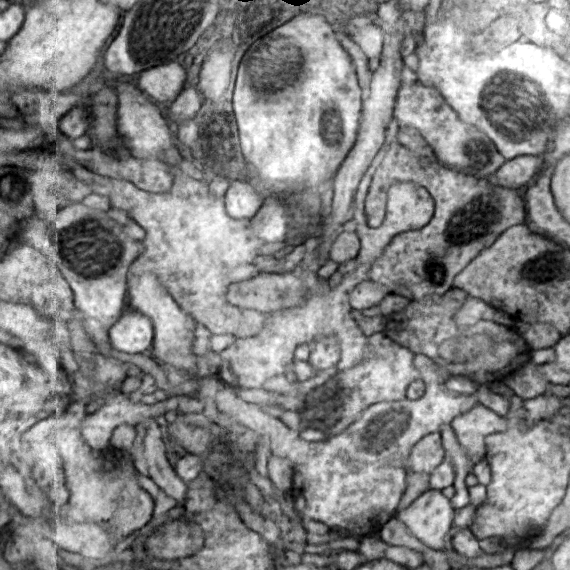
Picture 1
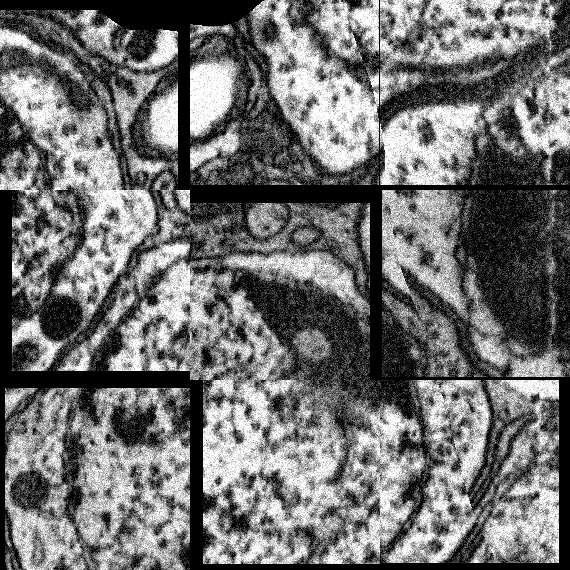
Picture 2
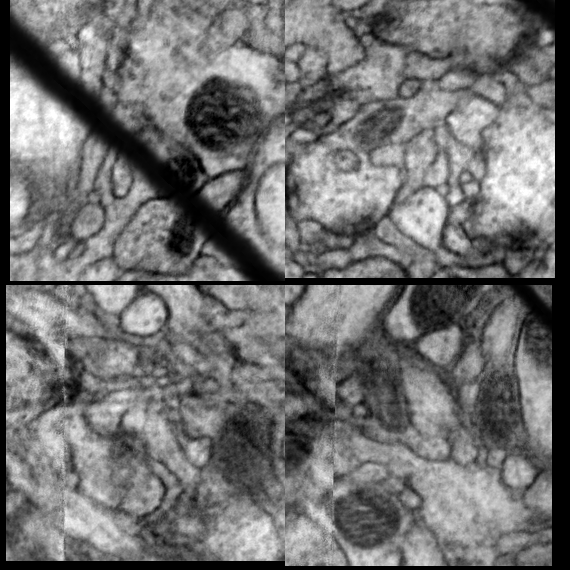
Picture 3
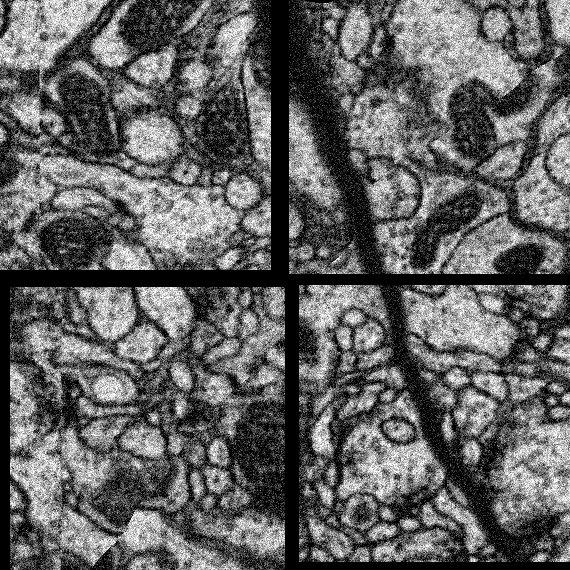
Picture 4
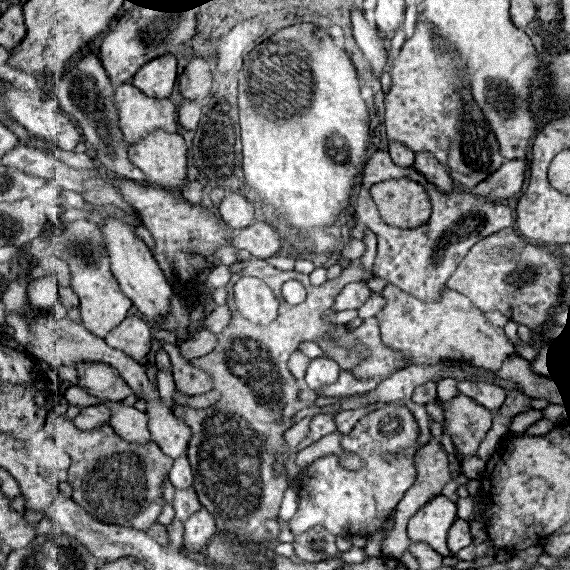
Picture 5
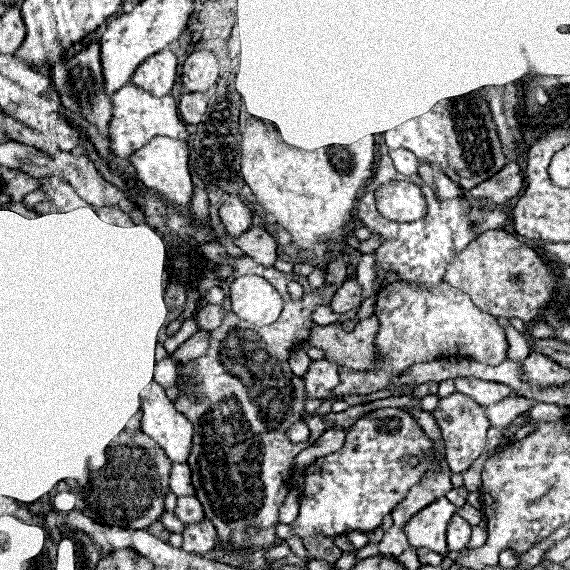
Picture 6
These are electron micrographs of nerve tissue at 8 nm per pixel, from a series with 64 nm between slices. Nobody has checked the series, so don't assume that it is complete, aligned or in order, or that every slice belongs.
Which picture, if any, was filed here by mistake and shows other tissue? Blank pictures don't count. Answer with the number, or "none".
2

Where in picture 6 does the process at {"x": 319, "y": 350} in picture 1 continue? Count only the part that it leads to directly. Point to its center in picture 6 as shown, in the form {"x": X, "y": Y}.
{"x": 322, "y": 377}

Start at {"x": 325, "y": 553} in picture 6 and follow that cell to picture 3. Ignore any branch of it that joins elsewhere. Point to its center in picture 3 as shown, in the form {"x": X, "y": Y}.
{"x": 309, "y": 230}

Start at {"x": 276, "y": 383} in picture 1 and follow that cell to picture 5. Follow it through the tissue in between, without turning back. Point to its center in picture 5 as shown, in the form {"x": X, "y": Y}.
{"x": 308, "y": 396}

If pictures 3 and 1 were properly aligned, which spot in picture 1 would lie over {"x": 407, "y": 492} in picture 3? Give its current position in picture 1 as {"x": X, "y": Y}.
{"x": 129, "y": 224}

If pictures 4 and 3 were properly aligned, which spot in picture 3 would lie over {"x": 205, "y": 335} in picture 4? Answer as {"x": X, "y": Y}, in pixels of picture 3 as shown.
{"x": 204, "y": 307}

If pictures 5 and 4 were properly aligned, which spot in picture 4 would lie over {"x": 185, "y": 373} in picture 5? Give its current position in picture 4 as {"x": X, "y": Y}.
{"x": 200, "y": 379}

